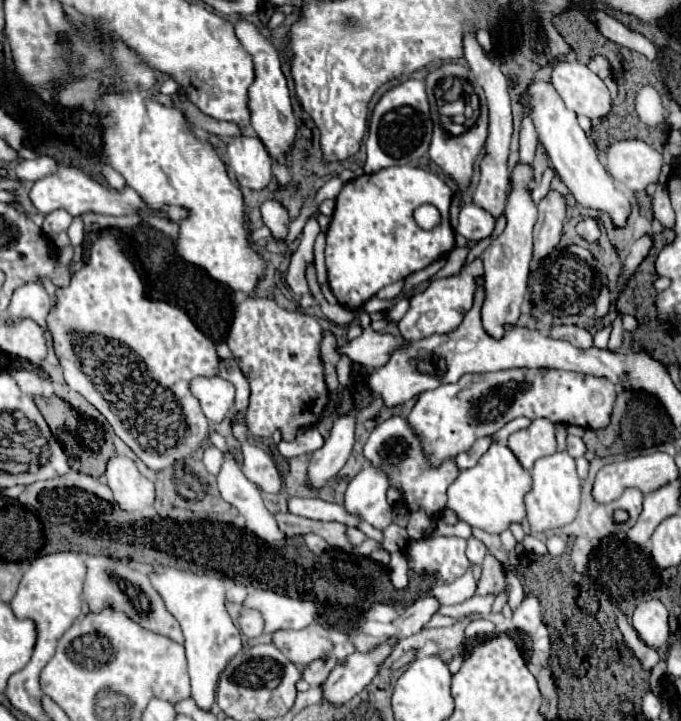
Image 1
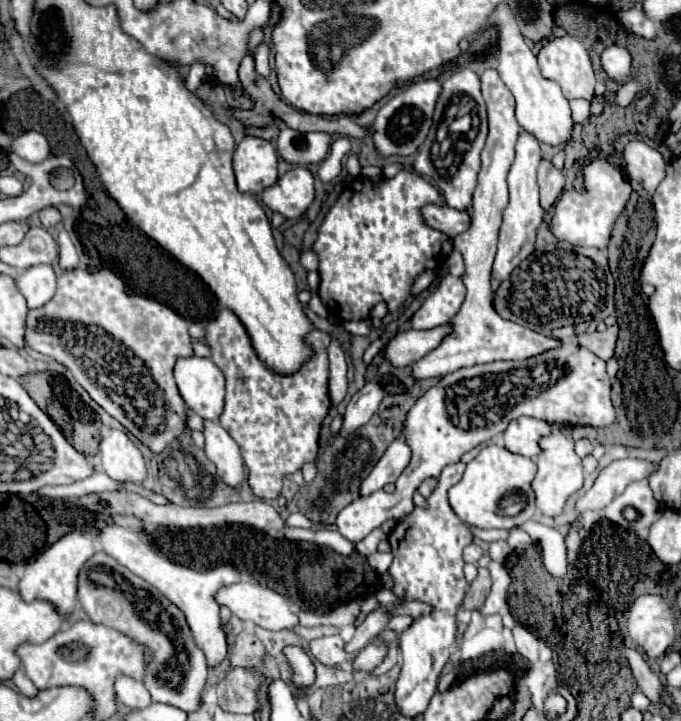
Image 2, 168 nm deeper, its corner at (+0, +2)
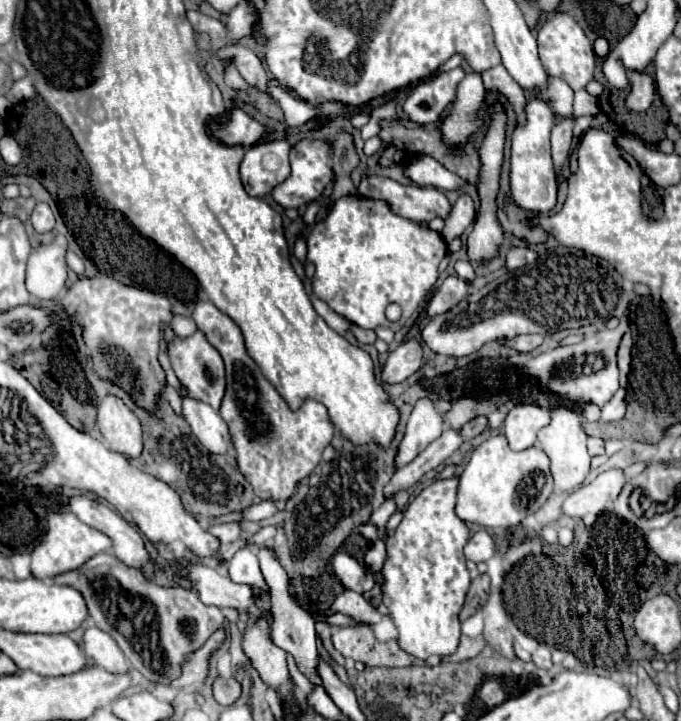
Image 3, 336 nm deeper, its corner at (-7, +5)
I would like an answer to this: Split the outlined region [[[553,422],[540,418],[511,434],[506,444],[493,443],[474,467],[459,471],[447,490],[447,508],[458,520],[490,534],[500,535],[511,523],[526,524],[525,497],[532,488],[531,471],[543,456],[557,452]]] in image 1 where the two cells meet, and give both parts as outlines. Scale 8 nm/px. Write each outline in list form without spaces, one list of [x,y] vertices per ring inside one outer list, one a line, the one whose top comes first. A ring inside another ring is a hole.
[[[540,418],[509,436],[506,445],[529,474],[533,471],[534,463],[538,459],[557,452],[554,429],[553,422]]]
[[[493,443],[474,467],[459,471],[447,490],[447,508],[458,520],[490,534],[500,535],[511,523],[526,524],[525,497],[532,488],[531,475],[506,444]]]

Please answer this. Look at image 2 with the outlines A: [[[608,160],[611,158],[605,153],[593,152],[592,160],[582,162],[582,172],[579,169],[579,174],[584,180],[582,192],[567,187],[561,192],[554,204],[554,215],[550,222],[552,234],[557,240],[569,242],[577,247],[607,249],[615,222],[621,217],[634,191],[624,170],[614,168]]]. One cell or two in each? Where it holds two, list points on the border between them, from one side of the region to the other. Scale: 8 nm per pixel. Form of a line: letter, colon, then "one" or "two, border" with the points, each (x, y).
A: one

